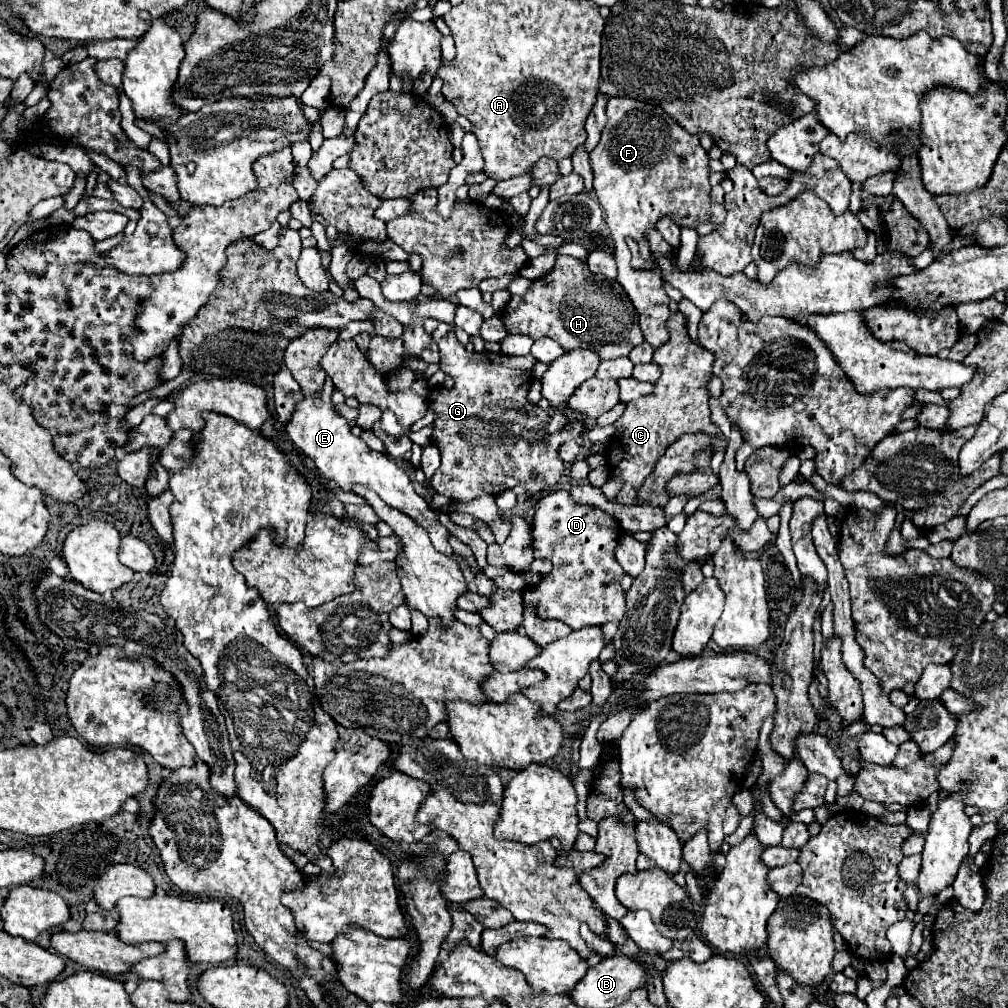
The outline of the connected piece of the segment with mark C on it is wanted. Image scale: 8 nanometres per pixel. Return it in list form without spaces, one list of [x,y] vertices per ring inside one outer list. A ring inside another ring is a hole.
[[[680,311],[672,315],[666,325],[670,339],[666,345],[654,351],[654,363],[660,365],[662,377],[654,383],[654,391],[650,395],[626,403],[622,417],[614,423],[616,433],[606,447],[606,459],[608,459],[606,465],[610,469],[610,479],[624,481],[620,493],[616,495],[616,501],[622,505],[642,505],[642,501],[638,499],[638,489],[642,487],[646,475],[652,473],[656,461],[664,455],[668,445],[678,441],[684,433],[706,433],[714,437],[722,435],[722,431],[710,421],[710,409],[708,409],[710,393],[706,391],[706,383],[712,377],[712,363],[714,363],[712,353],[690,341],[686,333],[686,319]],[[678,373],[680,373],[680,381],[678,381]]]

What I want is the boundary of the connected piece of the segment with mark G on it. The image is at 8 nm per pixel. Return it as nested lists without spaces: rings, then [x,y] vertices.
[[[454,332],[438,341],[440,347],[440,367],[454,379],[450,389],[434,387],[426,397],[430,409],[436,413],[432,443],[442,455],[442,465],[432,477],[432,487],[436,493],[450,497],[456,503],[468,503],[480,495],[500,495],[520,481],[526,483],[526,491],[552,491],[564,473],[564,463],[558,457],[558,447],[568,439],[578,439],[584,433],[584,425],[568,425],[558,409],[540,409],[526,401],[526,393],[532,381],[534,357],[510,357],[498,353],[468,353],[456,338]]]

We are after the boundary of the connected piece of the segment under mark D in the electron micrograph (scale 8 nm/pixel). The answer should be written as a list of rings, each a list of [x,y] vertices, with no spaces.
[[[554,489],[536,503],[532,521],[532,549],[536,559],[550,559],[554,569],[542,581],[524,591],[524,601],[540,601],[540,617],[558,619],[572,629],[588,625],[602,627],[608,621],[624,617],[626,601],[620,587],[626,575],[614,559],[614,547],[620,539],[620,523],[592,505],[580,505],[570,499],[568,489]]]

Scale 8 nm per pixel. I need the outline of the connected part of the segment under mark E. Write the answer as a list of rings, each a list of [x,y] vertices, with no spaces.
[[[327,377],[320,391],[320,397],[304,397],[302,401],[296,403],[292,417],[284,427],[292,443],[316,463],[318,471],[326,479],[336,481],[344,491],[350,491],[354,483],[376,491],[388,505],[392,505],[394,509],[400,509],[402,513],[408,513],[410,517],[414,517],[414,521],[420,521],[420,525],[428,529],[432,545],[438,553],[452,555],[452,547],[448,543],[448,529],[442,527],[440,521],[436,519],[436,513],[428,509],[430,505],[426,503],[426,499],[414,491],[412,481],[408,479],[406,471],[400,469],[396,461],[388,459],[382,453],[372,451],[360,437],[354,437],[350,433],[348,421],[338,413],[336,405],[332,403],[332,393],[334,393],[332,381]]]

